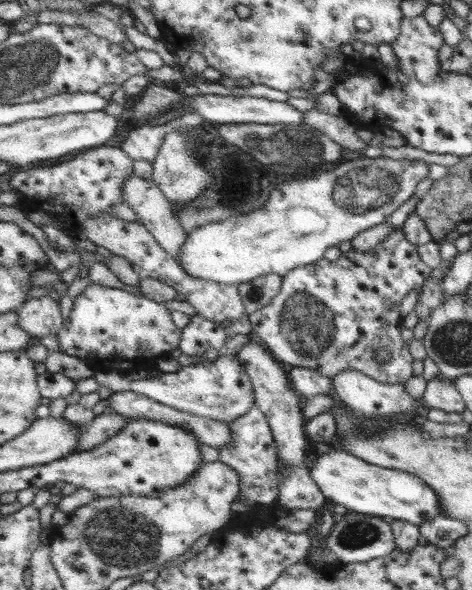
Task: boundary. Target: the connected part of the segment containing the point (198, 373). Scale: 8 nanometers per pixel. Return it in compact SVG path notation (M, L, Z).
M228 354L214 362L203 362L184 366L176 373L165 373L156 379L140 379L132 381L126 374L114 369L97 369L97 382L112 390L113 393L135 392L150 397L198 417L210 417L216 421L231 424L239 417L244 417L257 405L256 393L250 375L241 367L237 355Z

